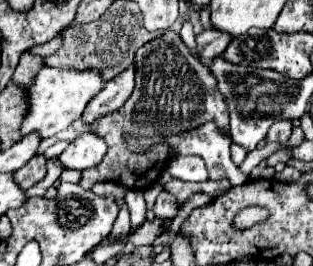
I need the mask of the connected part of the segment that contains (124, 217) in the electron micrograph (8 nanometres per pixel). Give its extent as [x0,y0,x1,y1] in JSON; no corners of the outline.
[97,203,131,247]

